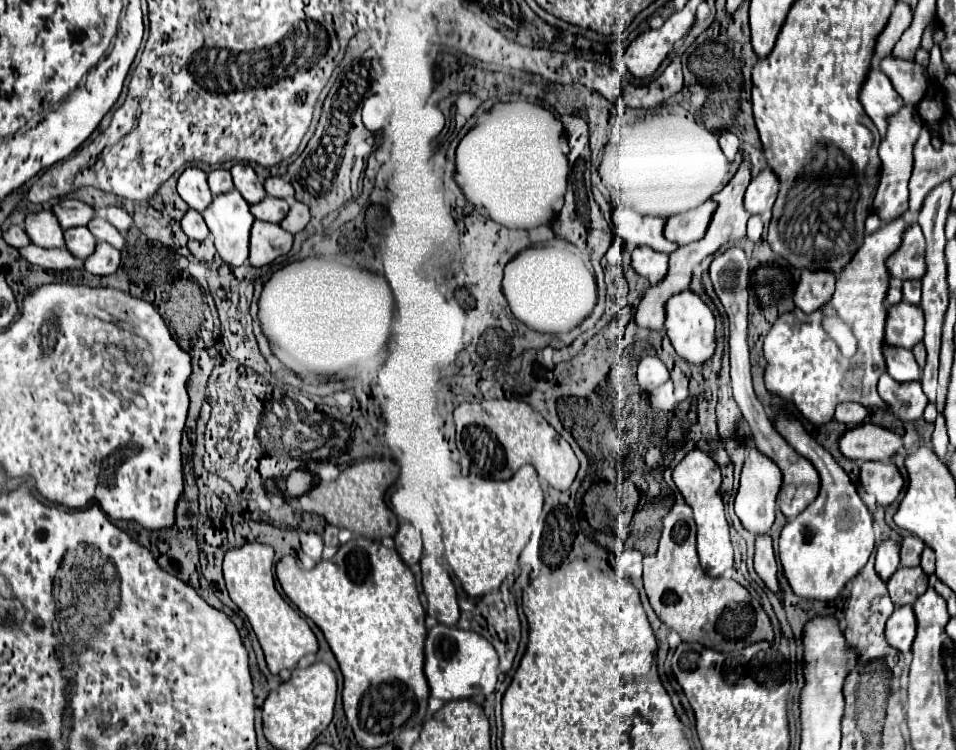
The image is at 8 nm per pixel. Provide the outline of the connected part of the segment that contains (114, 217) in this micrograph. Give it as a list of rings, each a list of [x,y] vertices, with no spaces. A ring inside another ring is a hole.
[[[107,207],[107,219],[121,231],[127,233],[133,227],[133,217],[123,207]]]

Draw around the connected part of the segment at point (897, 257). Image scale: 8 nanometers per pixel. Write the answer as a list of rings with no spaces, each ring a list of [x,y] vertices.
[[[917,223],[909,225],[903,233],[899,249],[887,257],[887,271],[891,277],[901,281],[905,279],[921,279],[923,277],[923,253],[925,253],[925,239],[921,227]]]

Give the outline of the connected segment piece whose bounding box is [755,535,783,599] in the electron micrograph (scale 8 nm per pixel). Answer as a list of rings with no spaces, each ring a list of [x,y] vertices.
[[[757,535],[755,539],[755,571],[765,581],[765,585],[783,599],[777,583],[777,561],[771,547],[771,535]]]

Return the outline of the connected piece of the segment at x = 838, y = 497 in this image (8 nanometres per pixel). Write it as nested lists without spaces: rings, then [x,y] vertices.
[[[781,405],[769,407],[769,417],[779,435],[805,459],[813,463],[821,477],[821,491],[817,499],[799,513],[793,521],[789,521],[779,537],[779,559],[783,565],[783,573],[795,595],[803,599],[817,601],[833,601],[841,589],[851,581],[867,563],[875,547],[873,519],[861,501],[855,485],[849,475],[839,467],[829,451],[825,451],[801,425],[795,413]]]

